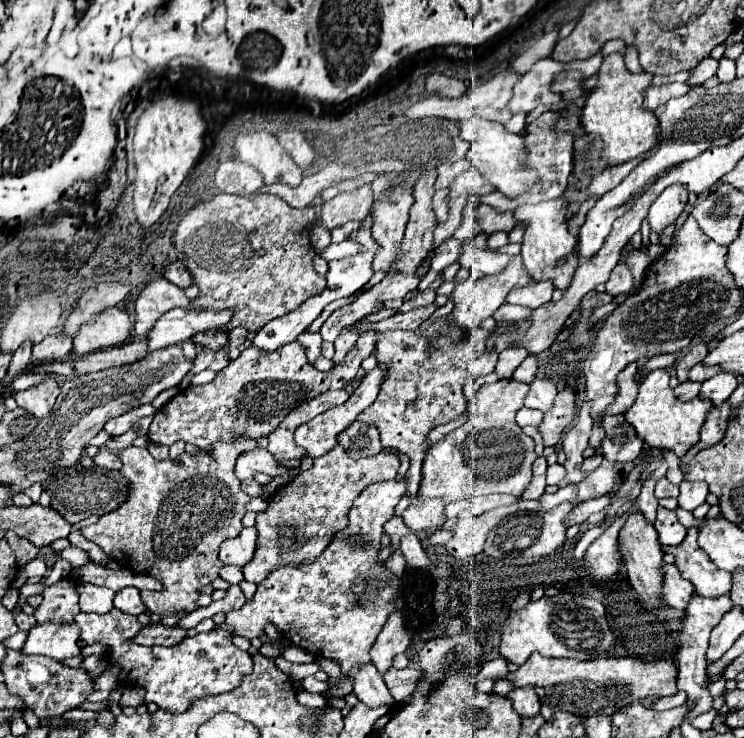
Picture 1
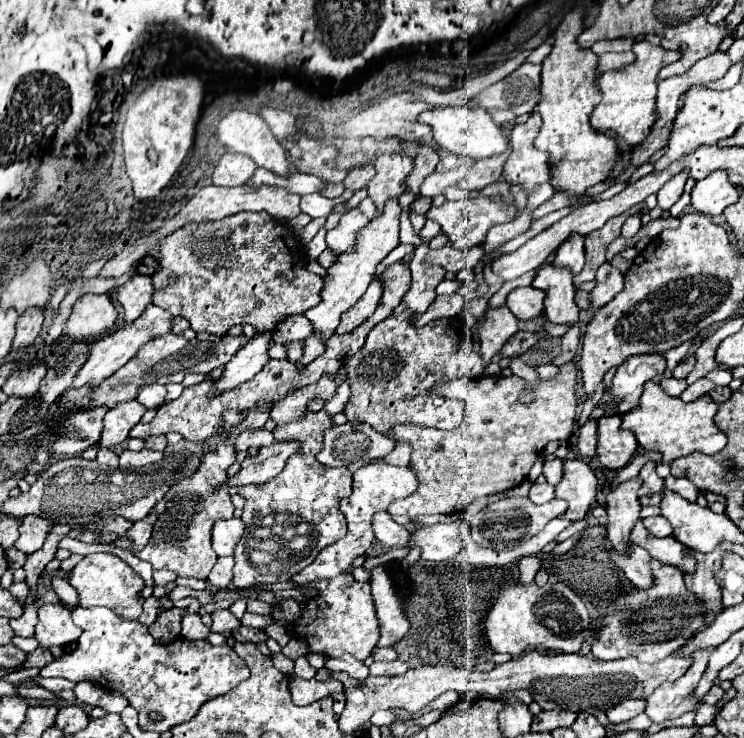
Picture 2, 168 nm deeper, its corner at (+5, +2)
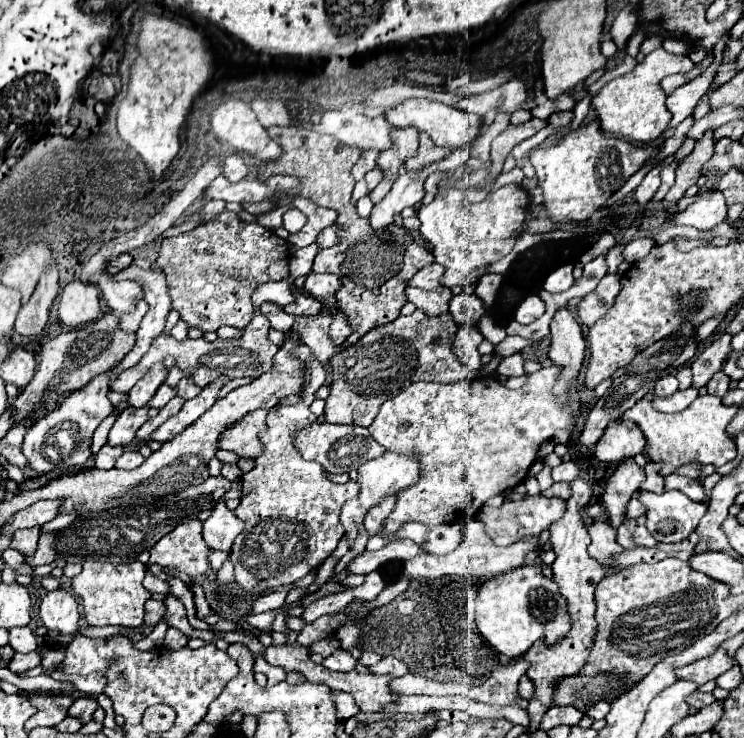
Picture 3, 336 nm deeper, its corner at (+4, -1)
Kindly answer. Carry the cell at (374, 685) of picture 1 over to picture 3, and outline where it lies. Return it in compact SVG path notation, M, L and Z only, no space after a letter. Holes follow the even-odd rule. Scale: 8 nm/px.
M336 650L332 656L328 656L322 662L322 666L328 668L328 670L334 670L334 672L352 672L356 668L356 660L352 658L350 652Z

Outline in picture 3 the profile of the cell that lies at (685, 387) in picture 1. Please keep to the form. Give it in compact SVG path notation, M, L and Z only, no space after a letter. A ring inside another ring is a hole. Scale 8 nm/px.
M666 376L666 378L660 378L654 386L654 394L660 396L660 398L666 398L666 396L672 396L674 392L678 390L678 380L674 376Z

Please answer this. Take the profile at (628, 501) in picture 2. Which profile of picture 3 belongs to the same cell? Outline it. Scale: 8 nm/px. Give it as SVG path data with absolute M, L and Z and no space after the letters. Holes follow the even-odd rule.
M624 460L616 472L610 476L606 490L602 494L610 524L618 528L626 520L626 508L632 500L634 492L640 488L644 480L644 470L634 460Z

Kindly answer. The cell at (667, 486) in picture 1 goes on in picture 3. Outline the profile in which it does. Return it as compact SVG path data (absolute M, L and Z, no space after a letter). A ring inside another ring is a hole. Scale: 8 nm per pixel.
M634 494L634 498L630 500L626 512L628 512L628 518L640 518L640 516L646 514L646 506L640 502L640 496L638 494Z

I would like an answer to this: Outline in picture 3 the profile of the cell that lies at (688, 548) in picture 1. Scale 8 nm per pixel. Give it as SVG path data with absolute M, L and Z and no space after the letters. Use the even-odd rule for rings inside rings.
M628 518L628 520L624 520L622 524L620 524L620 528L618 528L618 544L622 546L622 548L626 548L626 550L632 550L632 548L636 548L636 542L632 540L632 534L634 534L634 530L636 530L636 520L632 520L632 518Z

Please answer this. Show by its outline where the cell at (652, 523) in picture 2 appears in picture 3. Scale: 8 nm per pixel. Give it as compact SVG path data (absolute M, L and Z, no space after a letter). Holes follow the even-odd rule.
M638 526L638 528L634 530L634 542L636 542L638 546L646 546L646 548L652 548L652 546L658 544L658 540L648 532L646 526Z

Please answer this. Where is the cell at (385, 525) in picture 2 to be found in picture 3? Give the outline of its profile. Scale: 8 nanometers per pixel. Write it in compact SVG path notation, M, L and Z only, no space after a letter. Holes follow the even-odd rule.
M384 500L382 504L378 504L378 508L372 508L368 514L366 514L366 520L364 520L364 528L368 530L370 536L376 536L382 532L384 528L384 522L388 518L388 514L392 512L396 500Z

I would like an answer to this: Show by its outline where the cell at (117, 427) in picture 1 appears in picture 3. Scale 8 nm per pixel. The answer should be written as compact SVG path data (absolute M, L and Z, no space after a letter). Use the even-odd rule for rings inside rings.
M128 406L126 410L122 410L118 414L114 426L108 432L108 444L110 446L128 446L134 440L136 430L148 420L146 414L148 414L148 408Z

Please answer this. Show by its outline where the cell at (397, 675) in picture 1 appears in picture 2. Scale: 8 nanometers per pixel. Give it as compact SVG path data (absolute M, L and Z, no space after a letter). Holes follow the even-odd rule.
M389 661L389 663L373 663L369 667L371 675L403 675L409 667L403 661Z

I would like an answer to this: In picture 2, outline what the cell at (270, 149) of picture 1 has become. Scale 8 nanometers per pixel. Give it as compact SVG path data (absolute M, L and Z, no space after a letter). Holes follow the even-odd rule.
M235 109L231 113L227 113L217 127L217 137L221 139L221 143L229 149L229 151L237 151L243 153L247 157L251 157L259 167L265 167L277 175L287 175L289 173L289 161L287 161L287 153L281 147L281 143L273 137L269 125L265 125L263 117L257 113L249 113L245 109Z

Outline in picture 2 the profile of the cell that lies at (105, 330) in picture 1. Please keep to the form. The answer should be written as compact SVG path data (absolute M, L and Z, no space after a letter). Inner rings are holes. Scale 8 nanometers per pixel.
M85 293L73 305L71 317L65 321L65 335L81 341L109 331L117 321L117 309L109 295Z

